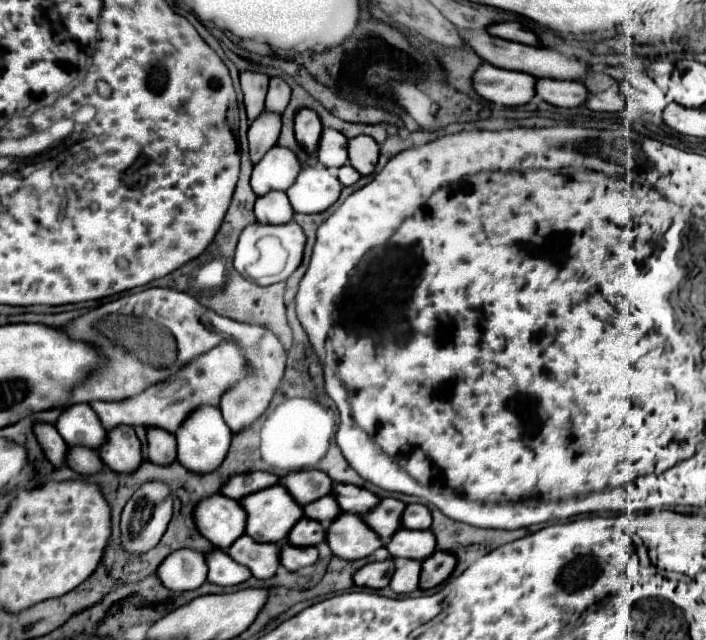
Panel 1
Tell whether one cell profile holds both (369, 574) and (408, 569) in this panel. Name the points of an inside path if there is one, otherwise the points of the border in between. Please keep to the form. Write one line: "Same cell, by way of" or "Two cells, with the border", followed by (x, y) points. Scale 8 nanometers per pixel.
Two cells, with the border (389, 585), (391, 578), (394, 576), (394, 571), (396, 569), (395, 559)

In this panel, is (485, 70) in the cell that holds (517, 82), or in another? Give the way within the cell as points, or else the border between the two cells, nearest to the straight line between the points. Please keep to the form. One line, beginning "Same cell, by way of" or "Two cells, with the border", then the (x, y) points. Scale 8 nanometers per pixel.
Same cell, by way of (501, 76)

